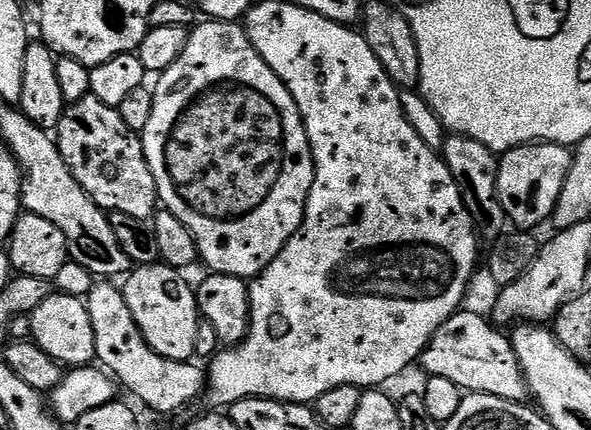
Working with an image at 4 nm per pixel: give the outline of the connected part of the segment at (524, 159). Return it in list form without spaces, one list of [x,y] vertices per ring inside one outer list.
[[[534,142],[528,146],[520,146],[514,150],[507,150],[500,155],[497,164],[497,198],[505,210],[506,219],[513,222],[514,227],[525,232],[533,232],[544,222],[548,223],[553,217],[553,209],[559,200],[559,192],[563,192],[563,184],[567,180],[567,172],[573,163],[570,147],[559,146],[556,142]]]

